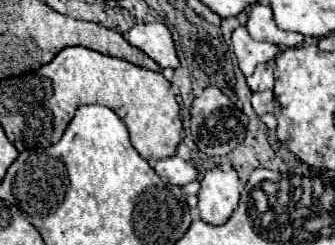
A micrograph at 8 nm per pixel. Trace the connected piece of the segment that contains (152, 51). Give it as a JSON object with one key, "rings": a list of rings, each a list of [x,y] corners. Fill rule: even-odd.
{"rings":[[[140,23],[140,25],[134,25],[128,31],[126,41],[130,45],[138,47],[140,51],[144,51],[160,67],[176,69],[180,65],[178,57],[176,57],[172,35],[170,35],[170,31],[168,31],[168,27],[164,23]]]}

